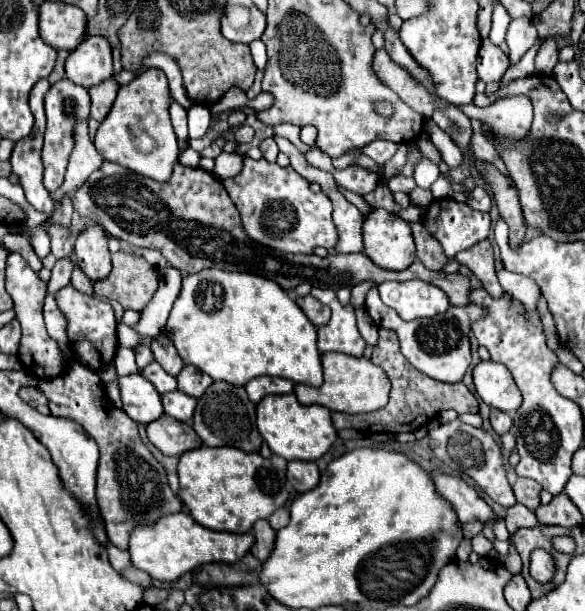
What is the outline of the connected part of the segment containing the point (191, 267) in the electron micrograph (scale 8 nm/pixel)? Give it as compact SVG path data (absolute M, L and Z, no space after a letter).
M104 162L102 168L90 174L84 186L78 188L70 198L74 210L80 212L80 216L84 216L88 222L102 226L108 234L130 244L160 250L168 264L184 274L196 274L206 268L250 272L274 280L286 292L294 290L302 282L338 290L342 286L352 288L364 280L374 280L376 284L382 284L386 280L406 282L418 278L444 290L450 298L450 304L470 304L472 286L468 276L436 274L424 268L424 264L420 264L418 260L402 272L388 272L384 268L378 268L362 252L332 254L320 258L316 254L282 254L278 250L268 250L256 242L250 242L250 238L240 226L238 210L230 200L228 192L224 190L220 178L204 172L202 168L192 168L190 174L190 168L176 164L172 178L160 184L152 178L130 172L114 162Z

